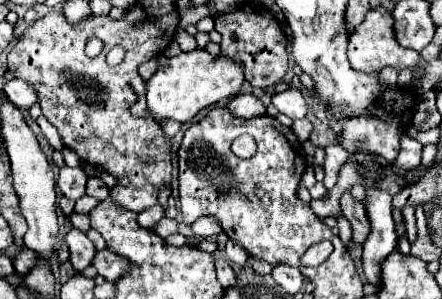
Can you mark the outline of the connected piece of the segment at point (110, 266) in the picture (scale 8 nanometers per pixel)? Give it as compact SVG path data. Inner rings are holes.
M103 249L103 251L97 251L97 257L93 259L93 265L97 267L99 275L103 275L107 281L119 281L121 277L125 277L133 265L129 261L125 261L125 257L109 251L109 249Z

